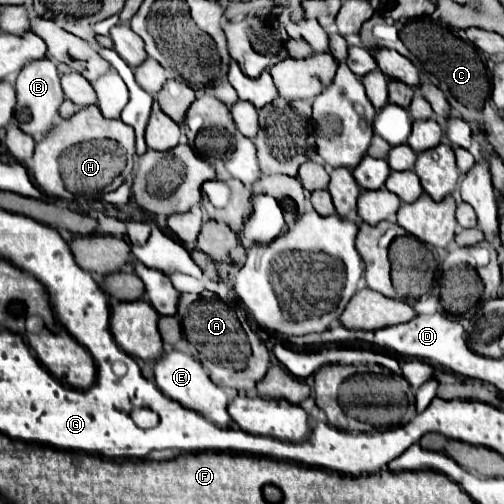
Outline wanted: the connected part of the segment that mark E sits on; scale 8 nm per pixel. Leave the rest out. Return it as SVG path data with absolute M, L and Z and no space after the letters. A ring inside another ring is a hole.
M177 349L165 351L155 363L155 383L169 399L175 399L177 403L185 405L187 409L201 413L205 419L213 421L217 427L227 427L231 423L231 417L227 413L227 405L229 405L227 393L221 387L211 383L203 365L199 361L195 361L191 355L177 351Z

